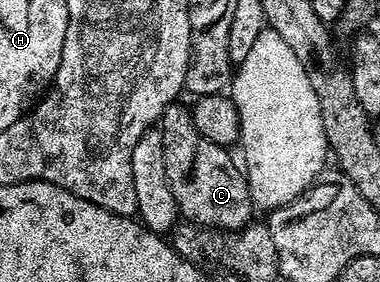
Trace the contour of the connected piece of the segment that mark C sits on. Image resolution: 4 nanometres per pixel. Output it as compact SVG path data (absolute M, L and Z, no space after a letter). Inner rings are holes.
M179 105L166 106L157 123L161 144L163 145L165 176L169 180L169 188L173 192L176 211L182 217L184 214L187 217L184 219L188 223L197 226L205 226L212 230L222 230L224 232L243 229L252 221L251 210L253 211L251 193L247 187L244 171L240 169L237 162L237 167L235 167L234 160L227 155L230 153L224 147L213 144L208 138L201 136L201 132L197 132L192 111L188 107L186 110L185 107Z

